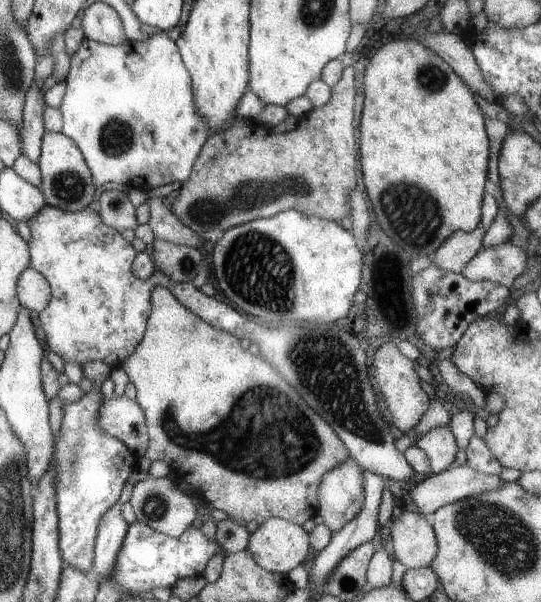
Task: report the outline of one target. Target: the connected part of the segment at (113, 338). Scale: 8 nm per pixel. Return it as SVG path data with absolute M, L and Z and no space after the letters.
M44 205L36 216L27 220L27 225L31 232L27 241L31 258L29 266L41 272L52 289L48 306L39 313L42 330L45 330L50 350L56 352L65 363L73 362L84 366L89 362L100 361L112 368L118 367L132 354L144 336L151 311L151 294L158 285L170 290L182 306L214 328L230 330L230 322L234 318L244 318L244 314L238 314L228 304L202 293L192 283L177 283L158 268L147 279L140 280L131 272L137 254L131 242L127 242L120 232L102 222L96 205L76 212Z

